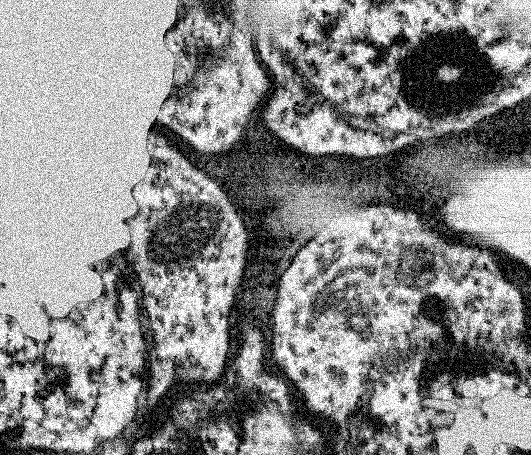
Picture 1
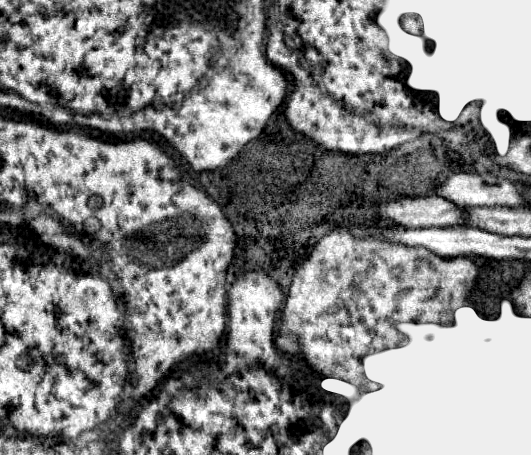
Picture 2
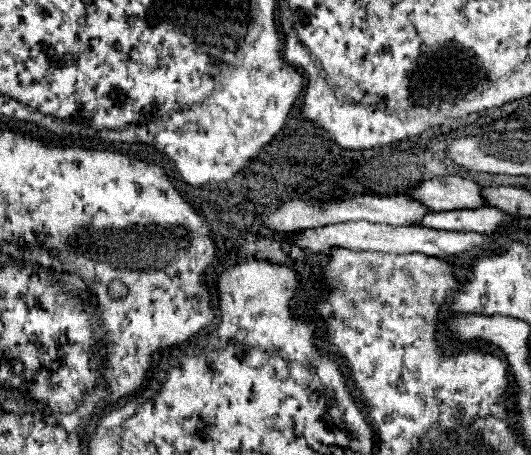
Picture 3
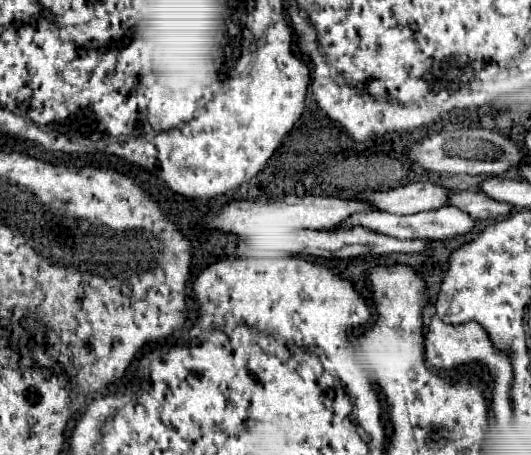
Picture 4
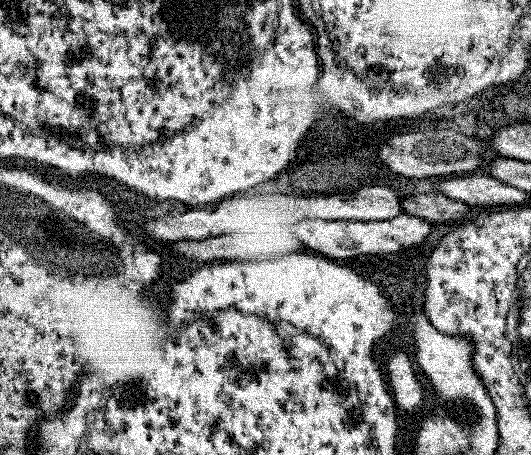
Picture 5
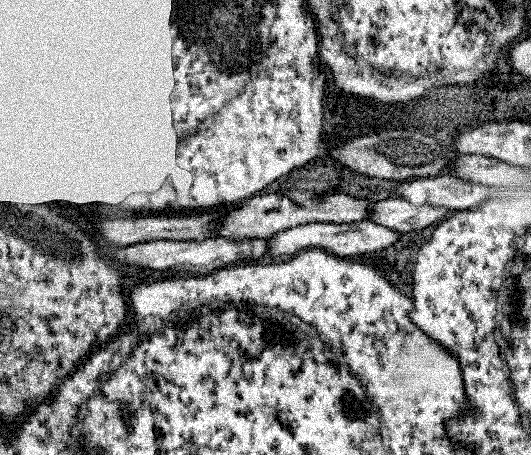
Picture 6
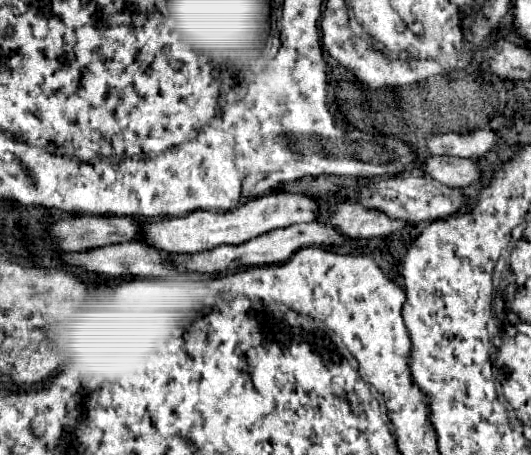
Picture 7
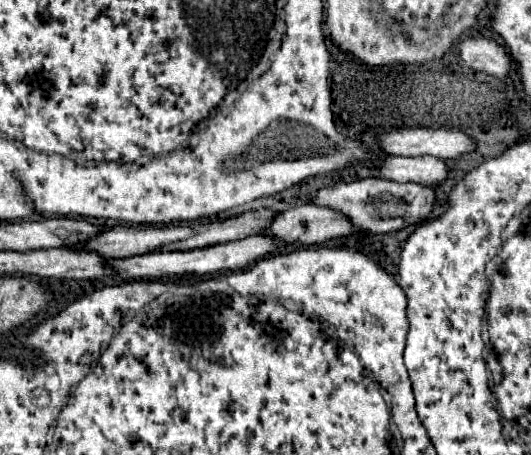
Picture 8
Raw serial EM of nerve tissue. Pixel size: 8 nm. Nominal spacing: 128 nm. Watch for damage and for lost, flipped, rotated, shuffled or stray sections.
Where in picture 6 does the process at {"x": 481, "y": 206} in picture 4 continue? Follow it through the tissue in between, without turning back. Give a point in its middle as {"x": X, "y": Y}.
{"x": 402, "y": 218}

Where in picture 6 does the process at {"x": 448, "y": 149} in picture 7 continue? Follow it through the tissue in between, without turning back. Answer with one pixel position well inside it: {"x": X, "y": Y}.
{"x": 521, "y": 145}

